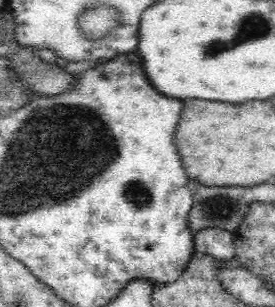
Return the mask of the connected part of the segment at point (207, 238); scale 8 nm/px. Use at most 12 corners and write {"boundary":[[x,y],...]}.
{"boundary":[[203,228],[194,250],[229,260],[236,254],[233,234]]}

